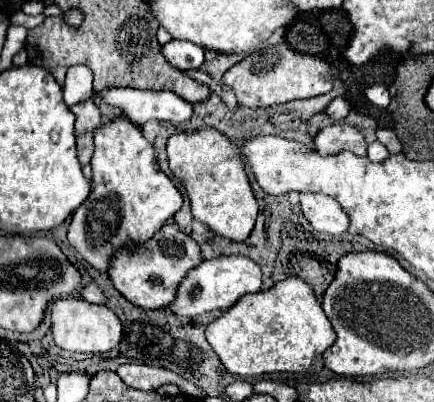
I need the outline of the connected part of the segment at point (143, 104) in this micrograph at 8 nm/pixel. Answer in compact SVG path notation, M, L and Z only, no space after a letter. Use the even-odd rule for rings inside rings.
M104 89L96 93L106 105L114 107L136 127L150 119L184 123L192 115L192 105L172 91L140 91L140 89Z

